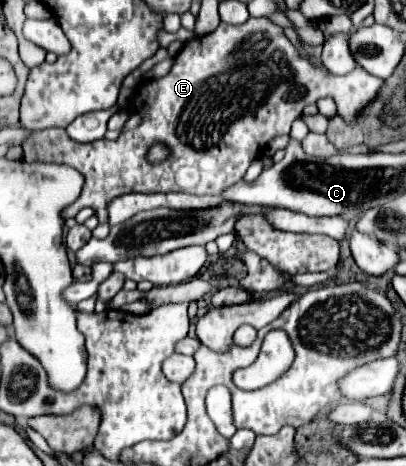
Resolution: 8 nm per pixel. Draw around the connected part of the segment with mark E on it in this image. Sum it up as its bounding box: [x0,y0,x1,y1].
[22,18,384,222]

